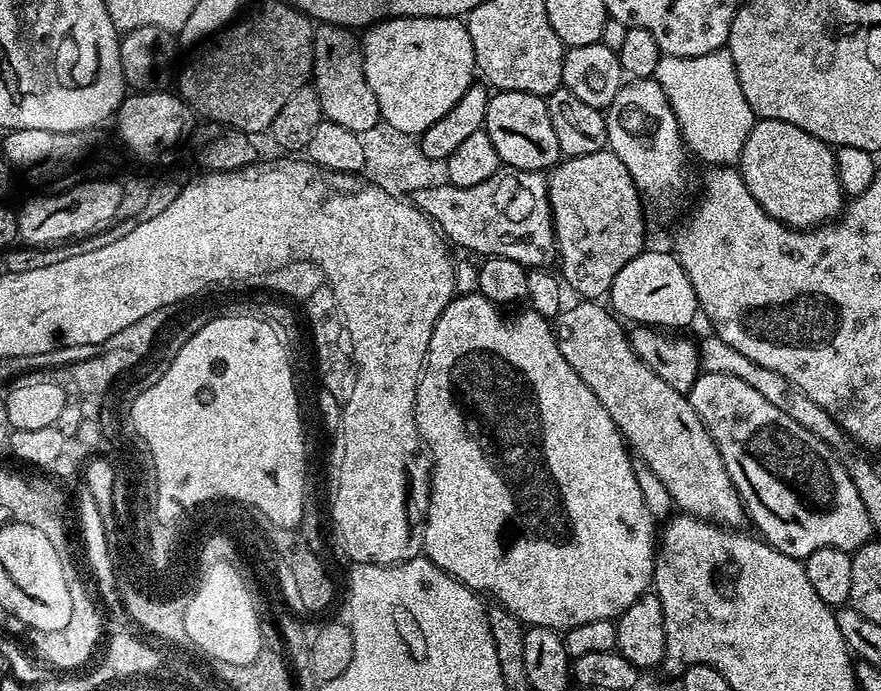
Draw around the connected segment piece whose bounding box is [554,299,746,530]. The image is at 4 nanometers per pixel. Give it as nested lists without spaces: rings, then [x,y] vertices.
[[[581,299],[580,304],[573,308],[565,307],[554,317],[554,331],[558,350],[562,350],[562,358],[570,362],[574,374],[594,390],[598,402],[606,406],[606,414],[614,418],[614,426],[624,437],[624,443],[633,453],[638,455],[639,463],[645,464],[658,476],[662,486],[670,492],[673,505],[683,515],[697,516],[699,520],[706,520],[709,524],[718,524],[733,530],[745,523],[744,503],[741,502],[736,487],[730,482],[726,468],[722,462],[716,443],[710,438],[706,426],[690,406],[687,395],[674,386],[666,386],[646,362],[642,362],[634,354],[628,341],[625,325],[603,303]]]

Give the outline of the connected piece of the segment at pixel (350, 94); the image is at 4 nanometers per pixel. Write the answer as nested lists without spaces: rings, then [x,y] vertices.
[[[320,24],[312,34],[312,75],[310,77],[311,87],[315,88],[318,94],[321,117],[330,122],[338,122],[338,126],[346,126],[346,130],[359,133],[381,121],[378,98],[374,98],[374,90],[370,90],[370,82],[366,82],[361,43],[361,37],[353,29],[344,28],[340,24]]]

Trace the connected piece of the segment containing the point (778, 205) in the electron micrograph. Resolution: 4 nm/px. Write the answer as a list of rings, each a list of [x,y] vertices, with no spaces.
[[[757,119],[750,130],[750,138],[746,138],[746,146],[742,146],[738,171],[750,194],[754,194],[754,202],[758,202],[758,206],[762,206],[762,210],[766,210],[770,218],[787,224],[789,228],[811,230],[827,224],[840,215],[846,204],[846,197],[836,174],[835,151],[818,138],[806,134],[806,130],[790,126],[790,122]]]

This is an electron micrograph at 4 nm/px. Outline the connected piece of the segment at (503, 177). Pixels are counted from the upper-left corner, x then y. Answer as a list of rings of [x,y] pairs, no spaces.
[[[502,166],[490,174],[486,182],[478,182],[478,186],[455,188],[453,184],[447,183],[420,189],[414,194],[414,203],[440,229],[449,245],[456,247],[457,244],[468,252],[477,252],[480,258],[510,258],[531,270],[543,269],[551,260],[553,263],[556,256],[556,235],[548,201],[548,176],[544,172],[520,172],[517,168]]]

